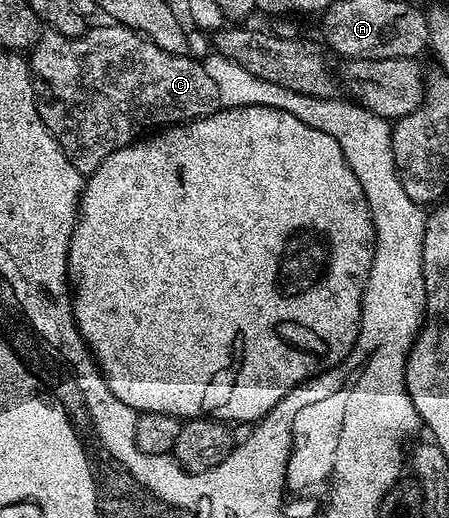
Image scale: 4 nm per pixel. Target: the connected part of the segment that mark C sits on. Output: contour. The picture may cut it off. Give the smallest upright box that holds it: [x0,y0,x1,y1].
[30,26,222,174]

